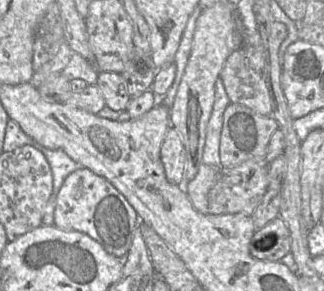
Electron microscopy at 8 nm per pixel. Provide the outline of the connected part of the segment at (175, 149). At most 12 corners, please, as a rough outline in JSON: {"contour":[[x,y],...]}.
{"contour":[[171,126],[160,156],[167,180],[180,184],[186,151],[180,134]]}

